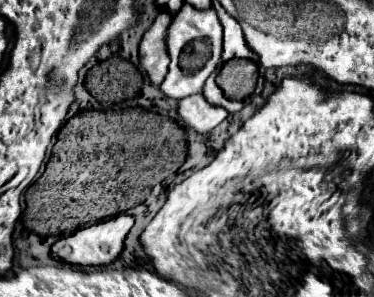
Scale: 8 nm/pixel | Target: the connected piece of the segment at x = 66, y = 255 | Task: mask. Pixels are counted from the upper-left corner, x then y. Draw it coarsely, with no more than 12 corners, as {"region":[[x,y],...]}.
{"region":[[130,215],[52,245],[72,265],[108,265],[124,249]]}

